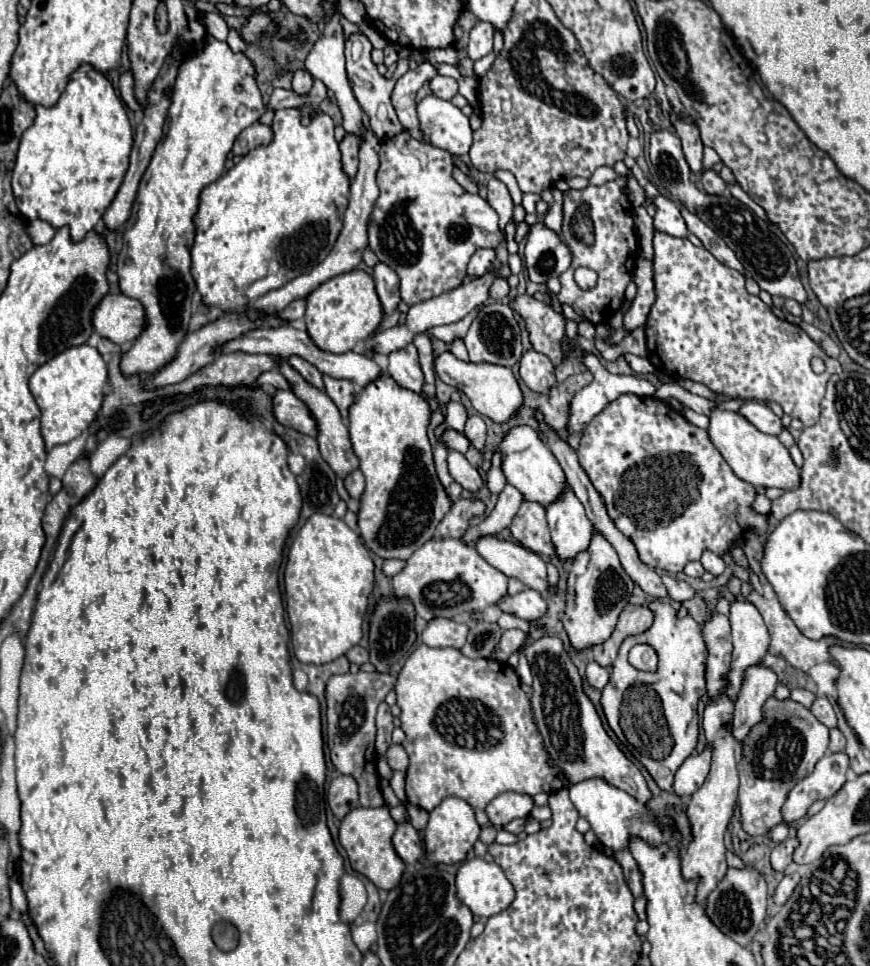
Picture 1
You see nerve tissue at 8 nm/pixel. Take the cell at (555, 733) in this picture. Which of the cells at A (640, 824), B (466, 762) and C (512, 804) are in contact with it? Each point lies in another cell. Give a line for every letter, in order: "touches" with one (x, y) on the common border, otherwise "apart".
A: touches (610, 785)
B: touches (535, 720)
C: apart

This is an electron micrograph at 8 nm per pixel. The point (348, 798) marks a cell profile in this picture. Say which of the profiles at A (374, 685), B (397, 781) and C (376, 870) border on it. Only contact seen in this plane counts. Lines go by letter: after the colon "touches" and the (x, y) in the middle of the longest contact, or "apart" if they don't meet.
A: touches (356, 783)
B: apart
C: touches (348, 812)

